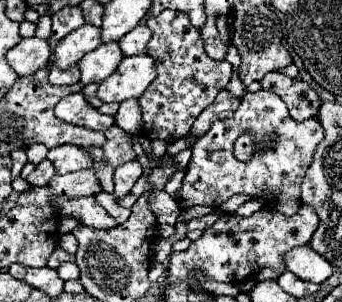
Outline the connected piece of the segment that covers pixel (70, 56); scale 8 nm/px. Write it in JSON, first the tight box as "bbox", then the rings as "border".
{"bbox":[52,25,100,69],"border":[[[82,25],[70,35],[66,35],[62,41],[58,41],[52,63],[60,69],[68,69],[98,45],[100,45],[100,29],[94,25]]]}

